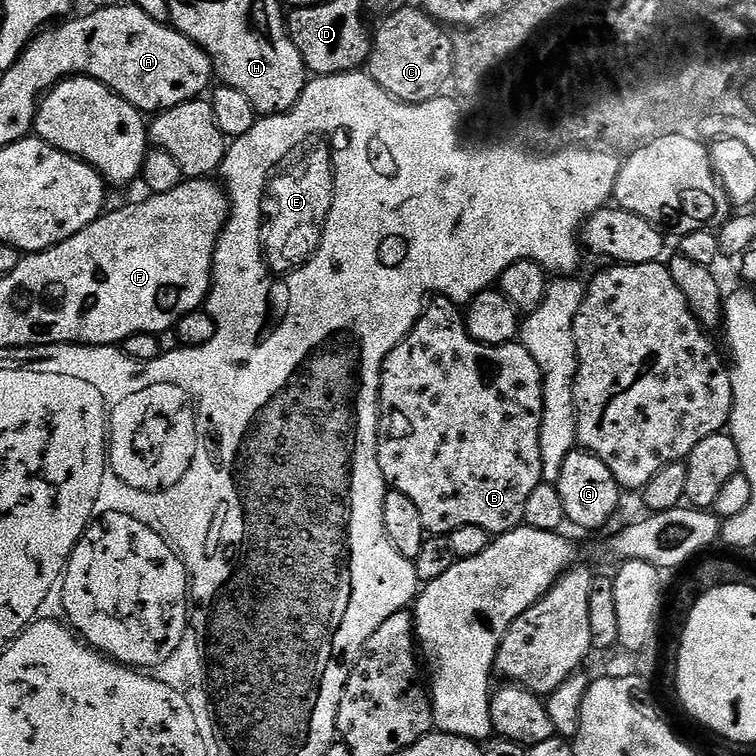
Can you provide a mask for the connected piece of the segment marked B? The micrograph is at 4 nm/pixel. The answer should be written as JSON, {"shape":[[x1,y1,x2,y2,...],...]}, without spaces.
{"shape":[[440,294,427,301,420,313,418,322,410,330,410,334,384,360,384,369,380,371,380,429,376,435,378,450,378,466,382,466,385,485,391,491,406,494,410,502,422,514,422,526,425,533,434,536,447,536,458,530,458,526,482,526,490,534,511,532,513,528,524,524,526,502,534,486,542,483,542,446,540,431,542,430,542,410,544,409,544,376,540,373,538,362,519,342,490,346,470,338,468,328,464,324,461,309,455,300]]}

